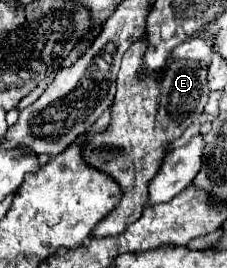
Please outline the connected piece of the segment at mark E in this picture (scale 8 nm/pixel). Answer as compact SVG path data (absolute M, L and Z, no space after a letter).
M139 39L123 55L111 123L107 129L95 133L83 149L85 161L111 175L123 191L121 203L97 223L93 237L119 235L129 223L141 217L147 207L147 181L151 181L159 171L167 145L183 135L183 131L203 113L203 107L209 101L207 63L197 59L175 59L163 71L157 69L155 73L143 73L143 49L147 49L147 41Z

